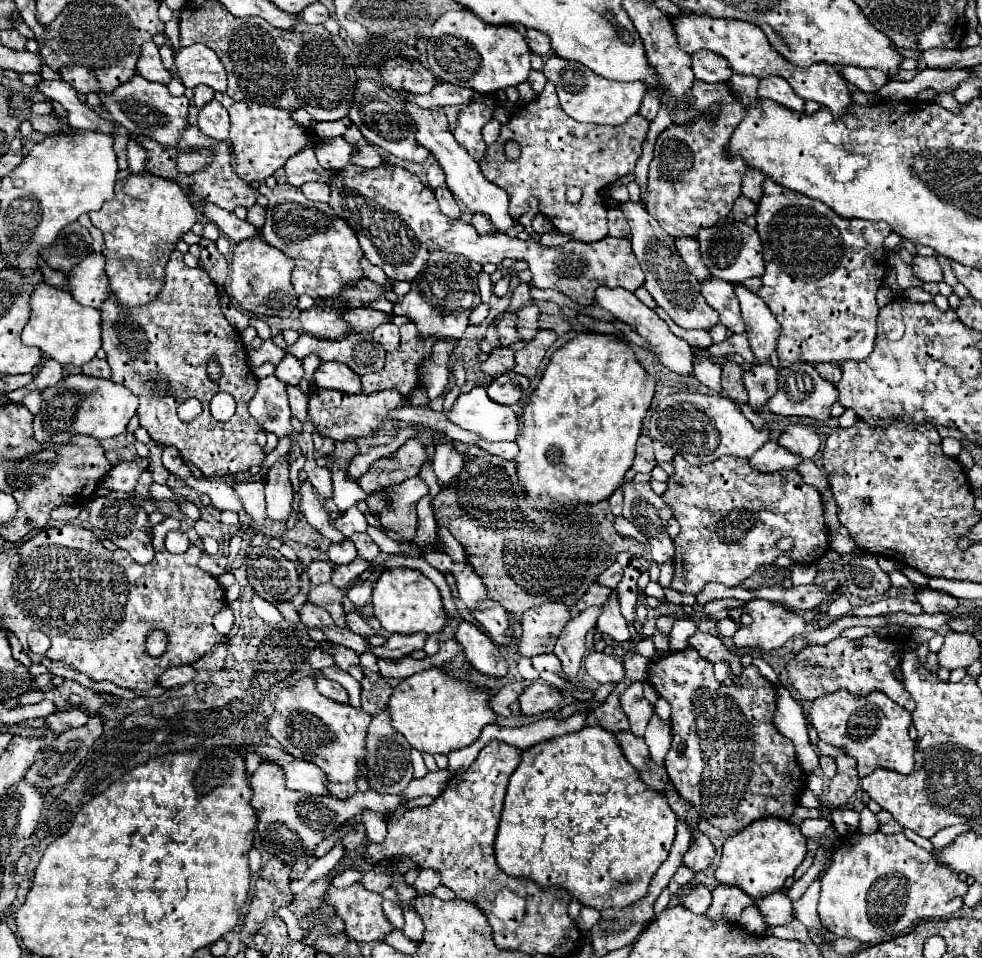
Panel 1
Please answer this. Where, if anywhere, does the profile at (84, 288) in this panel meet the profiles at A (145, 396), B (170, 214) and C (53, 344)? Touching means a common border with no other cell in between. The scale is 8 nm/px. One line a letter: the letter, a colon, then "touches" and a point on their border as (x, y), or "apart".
A: touches (105, 301)
B: touches (107, 273)
C: touches (80, 302)

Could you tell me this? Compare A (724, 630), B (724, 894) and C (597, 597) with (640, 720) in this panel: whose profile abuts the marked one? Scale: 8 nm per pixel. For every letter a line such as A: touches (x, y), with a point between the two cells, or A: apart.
A: apart
B: apart
C: apart

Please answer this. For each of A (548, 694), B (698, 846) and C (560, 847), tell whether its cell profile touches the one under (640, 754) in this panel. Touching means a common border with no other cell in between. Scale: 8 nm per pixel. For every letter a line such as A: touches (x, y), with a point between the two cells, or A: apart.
A: apart
B: apart
C: touches (625, 755)

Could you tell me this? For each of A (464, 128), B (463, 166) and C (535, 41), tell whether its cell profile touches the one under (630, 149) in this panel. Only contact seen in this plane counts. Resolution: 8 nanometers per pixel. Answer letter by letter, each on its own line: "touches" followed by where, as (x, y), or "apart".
A: touches (485, 153)
B: touches (497, 186)
C: apart

